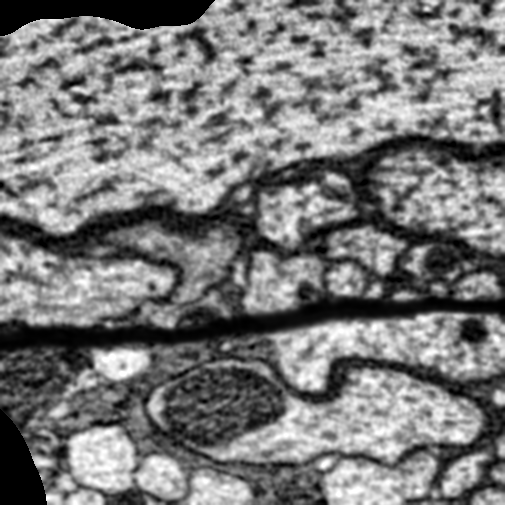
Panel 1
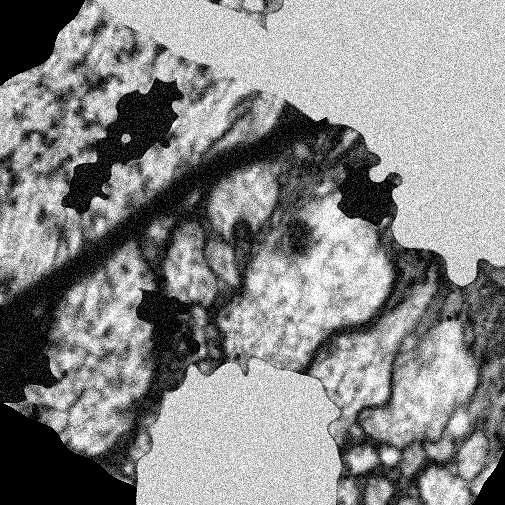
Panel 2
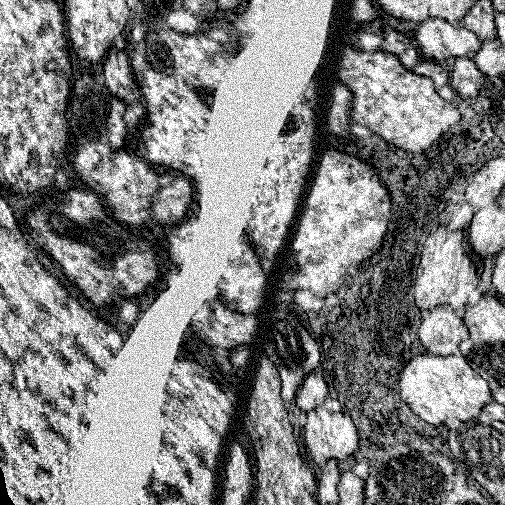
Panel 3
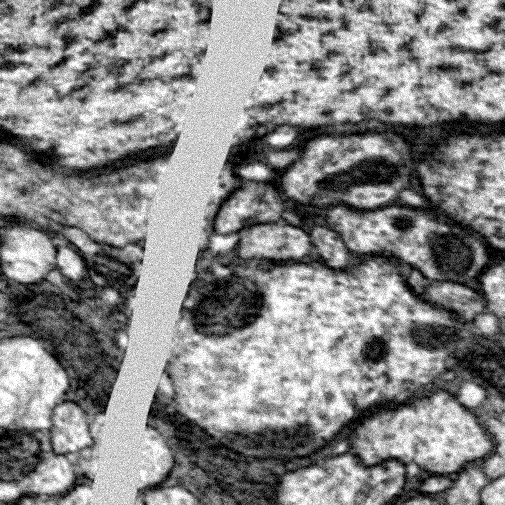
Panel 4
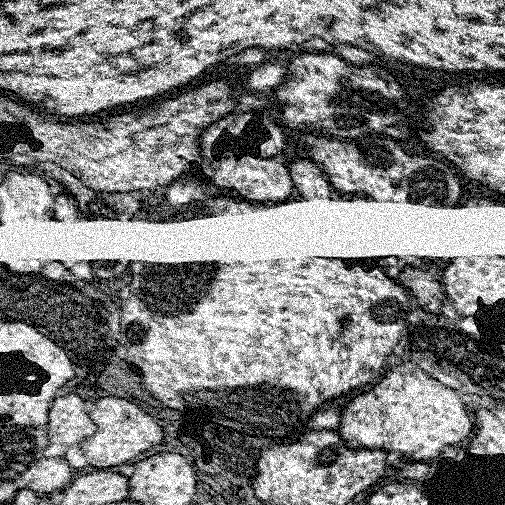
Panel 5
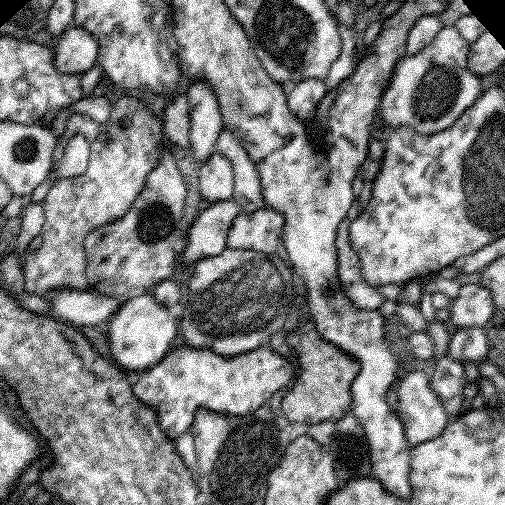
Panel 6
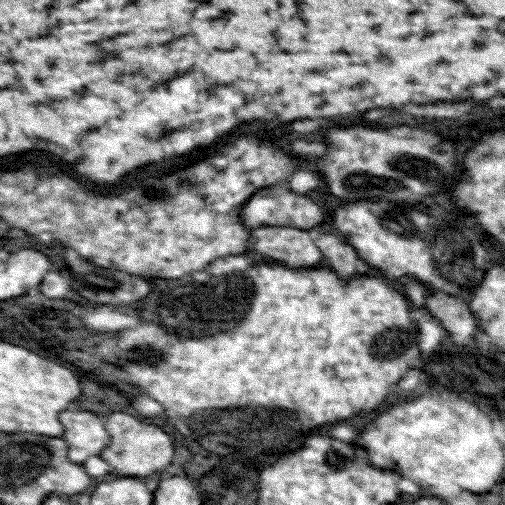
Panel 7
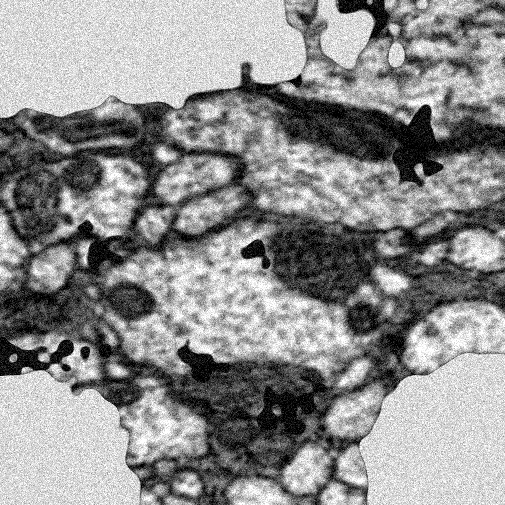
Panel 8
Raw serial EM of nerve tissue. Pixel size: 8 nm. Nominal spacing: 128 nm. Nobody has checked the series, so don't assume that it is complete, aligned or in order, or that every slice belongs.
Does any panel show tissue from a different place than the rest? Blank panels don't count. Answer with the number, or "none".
6

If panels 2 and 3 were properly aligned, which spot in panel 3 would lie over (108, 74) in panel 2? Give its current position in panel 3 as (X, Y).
(10, 428)

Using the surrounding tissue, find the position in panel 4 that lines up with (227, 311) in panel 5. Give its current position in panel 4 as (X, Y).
(266, 337)

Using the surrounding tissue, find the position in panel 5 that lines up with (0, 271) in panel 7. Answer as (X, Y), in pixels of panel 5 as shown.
(5, 199)

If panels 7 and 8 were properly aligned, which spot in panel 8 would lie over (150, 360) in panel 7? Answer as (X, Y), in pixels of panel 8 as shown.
(347, 318)

